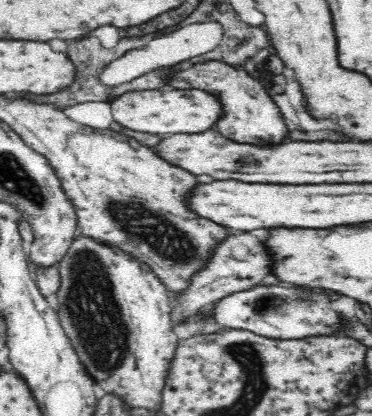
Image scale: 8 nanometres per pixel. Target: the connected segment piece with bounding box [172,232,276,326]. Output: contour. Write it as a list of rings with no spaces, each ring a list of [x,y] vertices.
[[[244,232],[240,236],[230,236],[228,240],[224,240],[224,244],[220,244],[208,268],[204,268],[204,272],[200,272],[200,276],[192,280],[192,288],[184,292],[180,302],[172,300],[172,306],[174,306],[172,316],[176,326],[182,324],[182,318],[186,318],[188,314],[194,314],[198,308],[208,308],[210,304],[216,304],[226,296],[240,294],[242,290],[248,290],[250,286],[260,284],[266,276],[274,276],[274,266],[276,266],[276,258],[266,242],[252,236],[250,232],[248,234]]]

